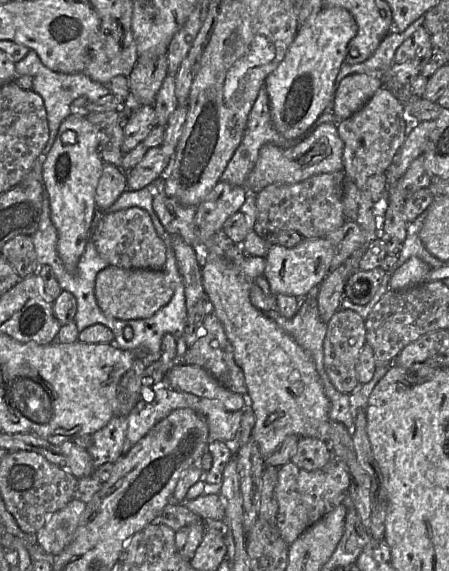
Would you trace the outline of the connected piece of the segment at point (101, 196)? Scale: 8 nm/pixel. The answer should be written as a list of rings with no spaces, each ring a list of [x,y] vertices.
[[[104,163],[95,193],[97,208],[109,208],[126,189],[126,173],[121,168]]]

